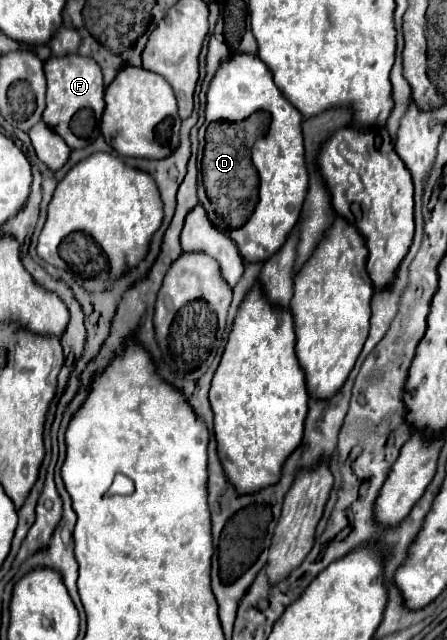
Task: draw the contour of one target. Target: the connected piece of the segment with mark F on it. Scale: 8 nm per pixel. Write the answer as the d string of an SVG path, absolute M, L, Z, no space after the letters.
M66 55L66 57L50 57L44 63L48 93L46 93L46 111L44 123L60 133L60 129L68 129L68 123L74 113L80 109L90 109L94 117L100 117L104 111L104 81L102 71L94 59L82 55Z

